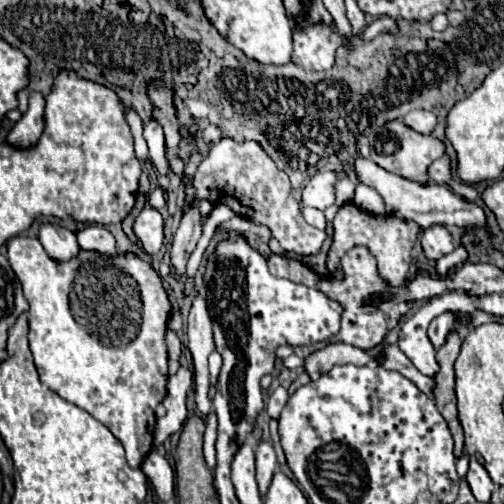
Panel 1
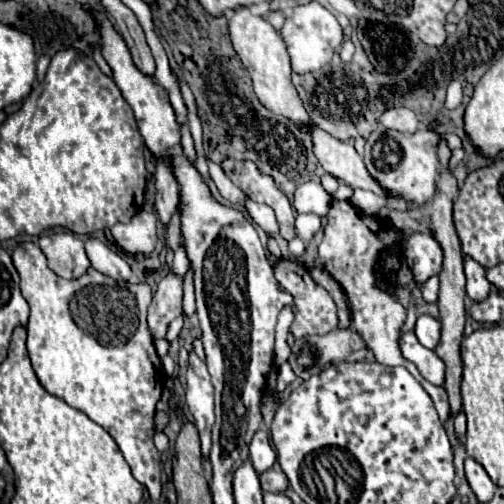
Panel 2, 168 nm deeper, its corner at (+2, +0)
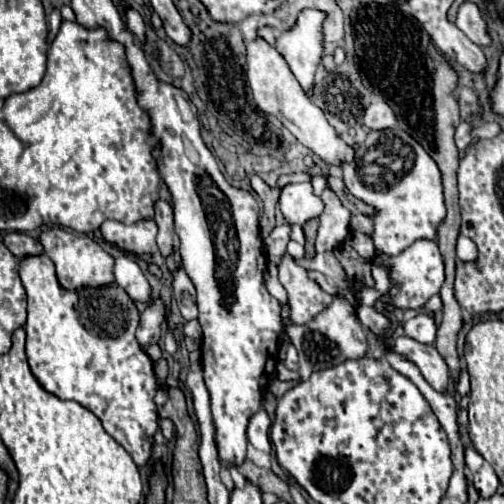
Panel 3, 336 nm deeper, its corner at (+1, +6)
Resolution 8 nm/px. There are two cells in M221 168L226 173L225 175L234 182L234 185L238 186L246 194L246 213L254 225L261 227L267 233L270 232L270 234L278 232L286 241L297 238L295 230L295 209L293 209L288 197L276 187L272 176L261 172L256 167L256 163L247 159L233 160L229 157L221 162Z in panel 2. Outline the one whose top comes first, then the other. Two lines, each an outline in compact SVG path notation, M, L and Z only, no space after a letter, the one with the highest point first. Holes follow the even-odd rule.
M230 157L221 162L225 175L246 194L247 199L268 204L276 214L280 234L286 241L296 237L295 209L285 194L276 187L272 176L261 172L256 163L247 159L233 160Z
M247 199L245 209L254 225L261 227L267 233L270 232L270 234L280 233L279 222L271 206Z

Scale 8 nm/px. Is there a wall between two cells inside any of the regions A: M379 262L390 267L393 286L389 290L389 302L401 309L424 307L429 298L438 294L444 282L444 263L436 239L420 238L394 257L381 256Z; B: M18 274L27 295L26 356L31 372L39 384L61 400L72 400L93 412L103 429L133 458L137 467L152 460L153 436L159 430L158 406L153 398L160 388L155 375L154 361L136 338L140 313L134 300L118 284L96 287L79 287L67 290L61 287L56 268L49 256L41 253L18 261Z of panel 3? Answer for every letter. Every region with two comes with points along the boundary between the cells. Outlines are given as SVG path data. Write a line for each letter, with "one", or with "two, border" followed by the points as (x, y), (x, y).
A: one
B: one

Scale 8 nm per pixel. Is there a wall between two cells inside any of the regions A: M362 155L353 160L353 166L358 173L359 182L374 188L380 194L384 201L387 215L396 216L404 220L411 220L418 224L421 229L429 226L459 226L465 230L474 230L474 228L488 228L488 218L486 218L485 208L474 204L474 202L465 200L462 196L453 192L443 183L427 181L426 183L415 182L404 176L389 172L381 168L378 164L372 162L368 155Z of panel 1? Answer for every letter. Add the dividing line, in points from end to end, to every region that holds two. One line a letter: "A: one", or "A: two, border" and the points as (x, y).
A: one

